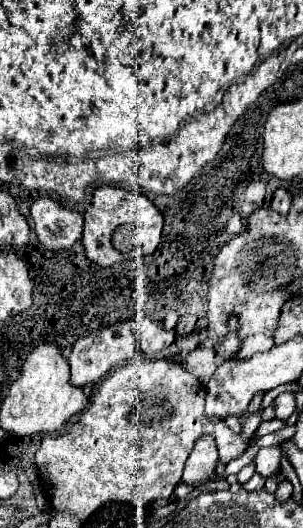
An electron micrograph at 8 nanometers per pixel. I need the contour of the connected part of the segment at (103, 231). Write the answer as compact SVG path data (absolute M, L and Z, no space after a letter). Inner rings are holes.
M110 185L98 187L94 191L92 203L84 215L84 237L82 237L82 241L84 241L86 255L90 261L98 263L100 267L108 267L108 265L120 263L124 259L124 255L120 251L116 251L110 243L112 231L124 223L134 223L134 225L142 227L142 231L144 231L142 255L150 255L158 247L160 233L162 233L162 213L156 209L156 205L142 193L130 193L130 191L124 191L120 187L110 187Z

